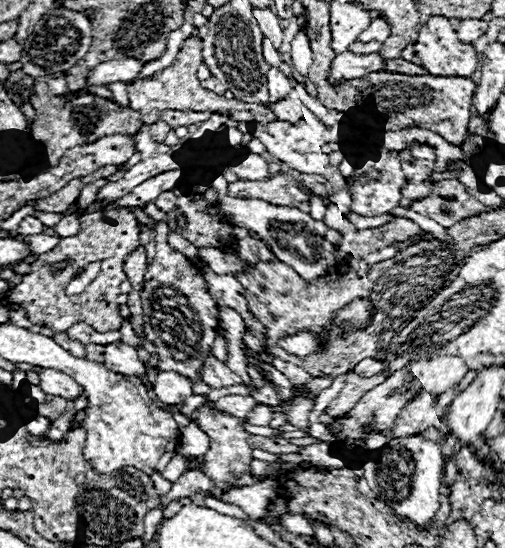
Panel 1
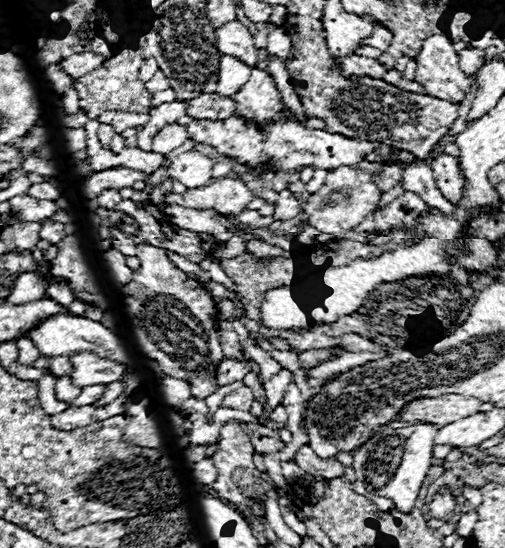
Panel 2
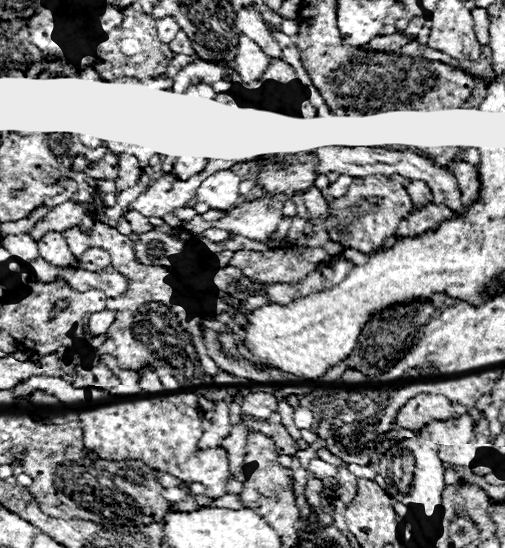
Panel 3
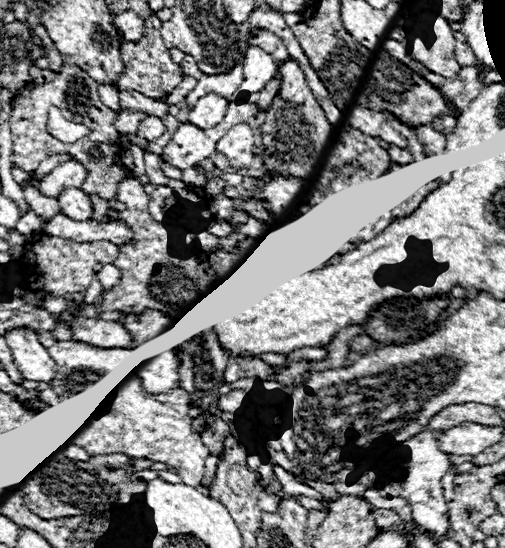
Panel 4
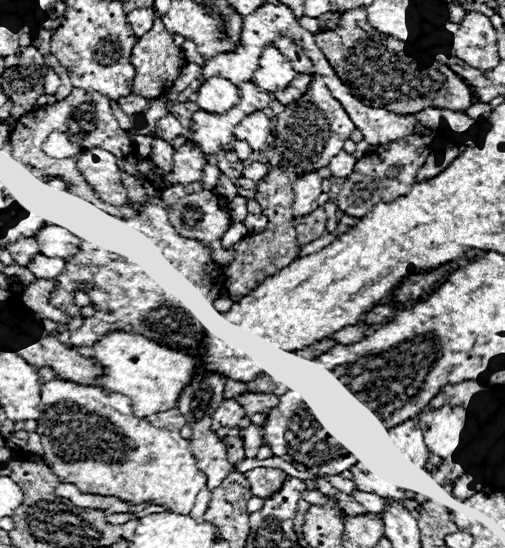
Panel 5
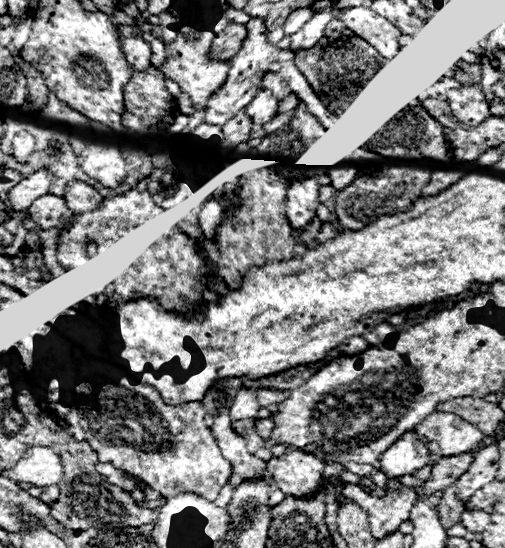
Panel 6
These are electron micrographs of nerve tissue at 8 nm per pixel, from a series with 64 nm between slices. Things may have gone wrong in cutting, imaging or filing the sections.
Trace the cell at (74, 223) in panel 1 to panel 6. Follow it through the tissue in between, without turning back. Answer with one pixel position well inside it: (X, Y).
(83, 200)

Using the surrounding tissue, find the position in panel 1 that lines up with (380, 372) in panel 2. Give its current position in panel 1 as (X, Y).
(389, 384)

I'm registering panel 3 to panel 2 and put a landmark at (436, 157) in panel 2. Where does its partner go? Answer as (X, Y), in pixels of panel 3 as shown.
(464, 170)

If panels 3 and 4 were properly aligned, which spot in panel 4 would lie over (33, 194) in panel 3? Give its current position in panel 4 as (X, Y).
(51, 145)

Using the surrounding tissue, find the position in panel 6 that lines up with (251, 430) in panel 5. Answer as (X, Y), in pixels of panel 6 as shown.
(272, 422)

